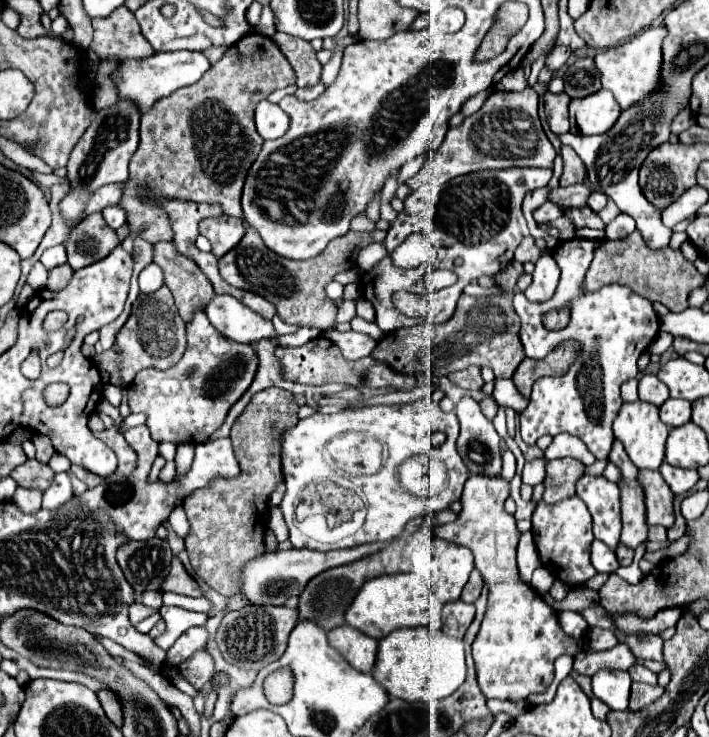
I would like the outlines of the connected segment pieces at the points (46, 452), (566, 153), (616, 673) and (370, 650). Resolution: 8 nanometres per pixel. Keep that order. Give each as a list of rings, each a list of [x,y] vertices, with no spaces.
[[[34,434],[32,440],[34,440],[34,446],[36,446],[36,460],[48,462],[50,456],[54,454],[54,448],[52,448],[50,438],[44,436],[44,434]]]
[[[562,146],[560,150],[562,158],[564,158],[564,168],[562,168],[562,176],[560,176],[560,186],[572,186],[578,182],[584,182],[588,178],[586,174],[586,166],[582,164],[582,160],[578,158],[578,154],[570,148],[570,146]]]
[[[602,668],[592,676],[592,692],[598,700],[610,706],[610,710],[626,710],[630,696],[630,676],[624,670]]]
[[[344,624],[340,628],[334,628],[328,632],[328,642],[332,648],[336,648],[350,666],[354,666],[360,672],[370,672],[374,668],[378,642],[364,632]]]

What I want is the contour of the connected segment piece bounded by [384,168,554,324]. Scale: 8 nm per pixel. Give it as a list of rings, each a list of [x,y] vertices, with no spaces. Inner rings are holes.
[[[508,168],[508,170],[480,170],[480,172],[472,172],[472,174],[458,176],[458,178],[450,180],[450,182],[442,184],[442,186],[420,186],[418,190],[414,190],[414,192],[412,192],[412,194],[410,194],[410,196],[404,200],[404,210],[398,214],[398,218],[396,218],[396,220],[394,220],[394,224],[390,226],[390,230],[388,230],[388,236],[386,236],[386,240],[384,240],[384,246],[386,246],[388,254],[392,254],[392,252],[394,252],[394,250],[396,250],[396,248],[398,248],[398,246],[404,242],[404,238],[406,238],[408,234],[412,234],[412,232],[422,232],[422,234],[426,234],[426,238],[428,238],[428,240],[432,242],[432,246],[436,248],[436,260],[434,260],[434,264],[432,264],[432,269],[454,270],[454,272],[458,274],[458,282],[456,282],[454,286],[440,290],[440,304],[434,303],[434,306],[437,305],[437,307],[434,309],[428,309],[426,321],[429,321],[433,324],[441,324],[446,322],[446,320],[450,318],[450,314],[455,311],[456,300],[458,300],[458,296],[462,294],[464,286],[468,286],[470,282],[474,282],[476,278],[482,278],[482,276],[496,276],[498,272],[502,272],[502,270],[504,270],[504,268],[506,268],[506,266],[512,262],[512,258],[514,258],[514,250],[518,248],[518,244],[522,242],[522,238],[530,234],[530,230],[528,230],[528,226],[526,226],[526,218],[524,218],[524,214],[522,214],[522,208],[520,208],[520,204],[522,204],[522,198],[524,198],[524,194],[526,194],[528,190],[534,190],[534,188],[546,186],[546,184],[550,182],[552,174],[554,174],[554,170],[552,170],[552,168]],[[520,176],[526,180],[524,184],[518,184],[518,178],[520,178]],[[456,258],[462,258],[462,260],[464,260],[464,264],[462,264],[462,266],[454,266],[454,260],[456,260]]]

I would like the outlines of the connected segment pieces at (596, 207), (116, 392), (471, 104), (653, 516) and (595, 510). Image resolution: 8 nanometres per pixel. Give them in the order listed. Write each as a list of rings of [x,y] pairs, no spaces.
[[[592,192],[592,196],[588,198],[588,206],[590,206],[594,212],[600,212],[606,204],[608,204],[608,196],[602,194],[602,192]]]
[[[106,384],[106,386],[104,386],[104,398],[106,398],[112,406],[120,406],[120,400],[122,400],[122,388],[112,386],[112,384]]]
[[[482,90],[482,92],[474,94],[472,98],[468,98],[468,100],[462,104],[460,114],[462,114],[462,116],[470,116],[470,114],[474,114],[474,112],[482,106],[482,102],[488,98],[488,94],[490,94],[490,90]]]
[[[640,470],[638,480],[646,490],[646,520],[648,526],[670,528],[674,524],[674,492],[664,482],[660,470]]]
[[[582,476],[576,484],[576,494],[584,500],[594,518],[594,536],[614,550],[622,529],[618,484],[604,476]]]

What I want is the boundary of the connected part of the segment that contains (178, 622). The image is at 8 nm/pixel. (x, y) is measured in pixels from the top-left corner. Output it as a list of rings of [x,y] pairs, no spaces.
[[[162,606],[160,614],[162,614],[162,618],[164,618],[164,622],[166,622],[168,628],[154,642],[160,648],[164,648],[164,650],[168,650],[184,630],[188,630],[190,626],[202,626],[210,618],[206,612],[200,614],[200,612],[192,612],[192,610],[178,608],[178,606]]]

